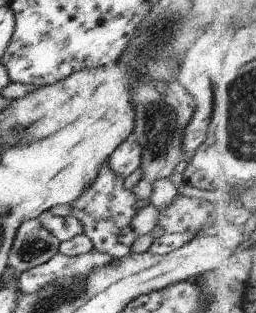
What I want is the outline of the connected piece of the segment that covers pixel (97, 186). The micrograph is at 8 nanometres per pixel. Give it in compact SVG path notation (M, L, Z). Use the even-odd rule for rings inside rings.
M106 158L93 181L90 181L71 203L54 205L48 212L64 218L72 215L81 222L83 233L91 240L94 249L109 254L112 259L125 257L130 254L130 244L136 239L129 225L131 218L146 202L137 199L131 190L122 187L123 180L124 178L109 167L109 160Z

